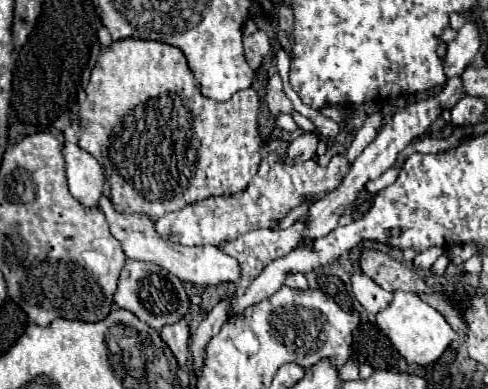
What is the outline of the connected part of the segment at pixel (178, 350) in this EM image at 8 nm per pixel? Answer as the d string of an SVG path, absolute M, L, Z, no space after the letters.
M180 320L178 324L162 326L158 330L158 334L168 344L168 348L172 350L174 358L178 360L178 364L182 368L186 368L186 364L188 364L188 336L190 336L186 320Z

